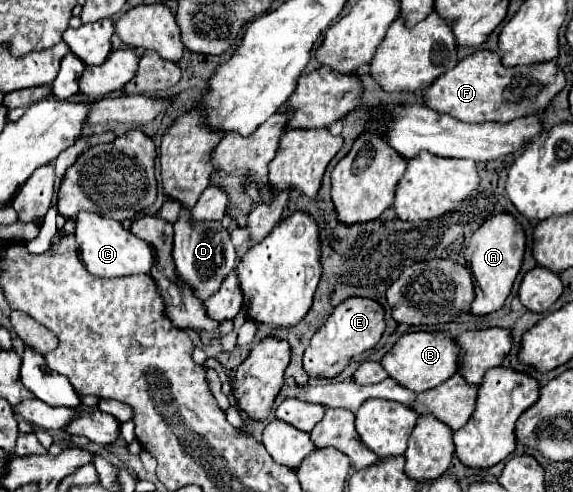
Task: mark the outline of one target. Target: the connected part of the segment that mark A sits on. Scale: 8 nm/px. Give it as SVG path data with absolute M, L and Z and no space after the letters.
M508 213L490 217L474 231L470 247L466 251L470 271L474 275L476 285L480 287L480 289L476 289L476 299L472 303L474 315L488 315L492 311L498 311L504 305L504 301L510 295L510 289L514 285L514 279L522 267L524 245L526 245L524 231L518 225L518 221Z

